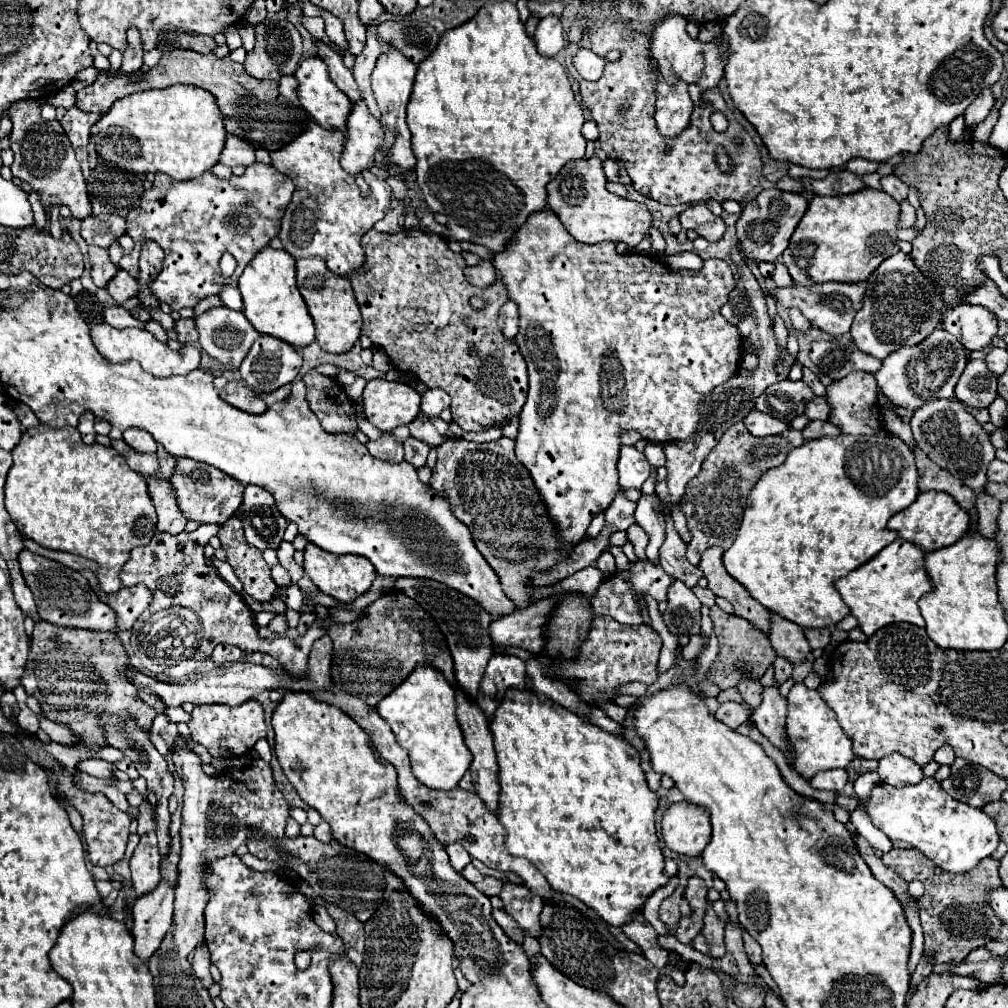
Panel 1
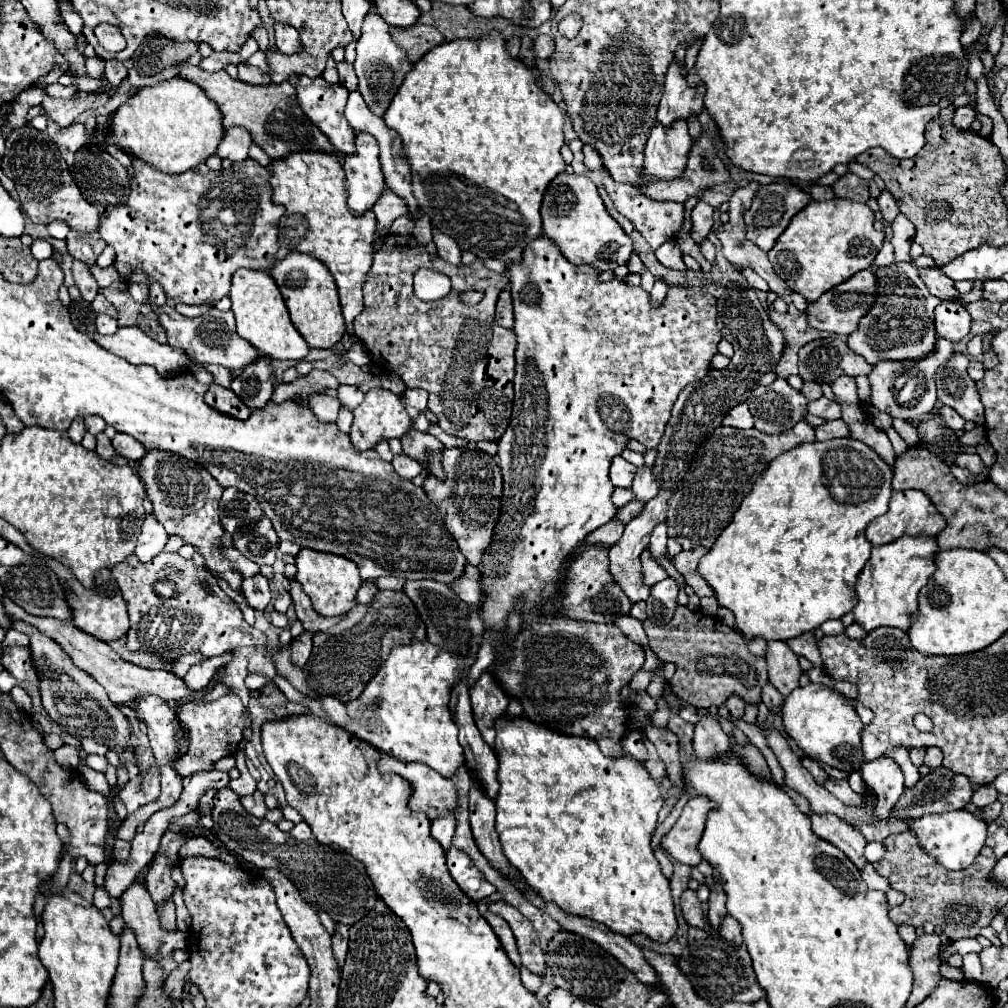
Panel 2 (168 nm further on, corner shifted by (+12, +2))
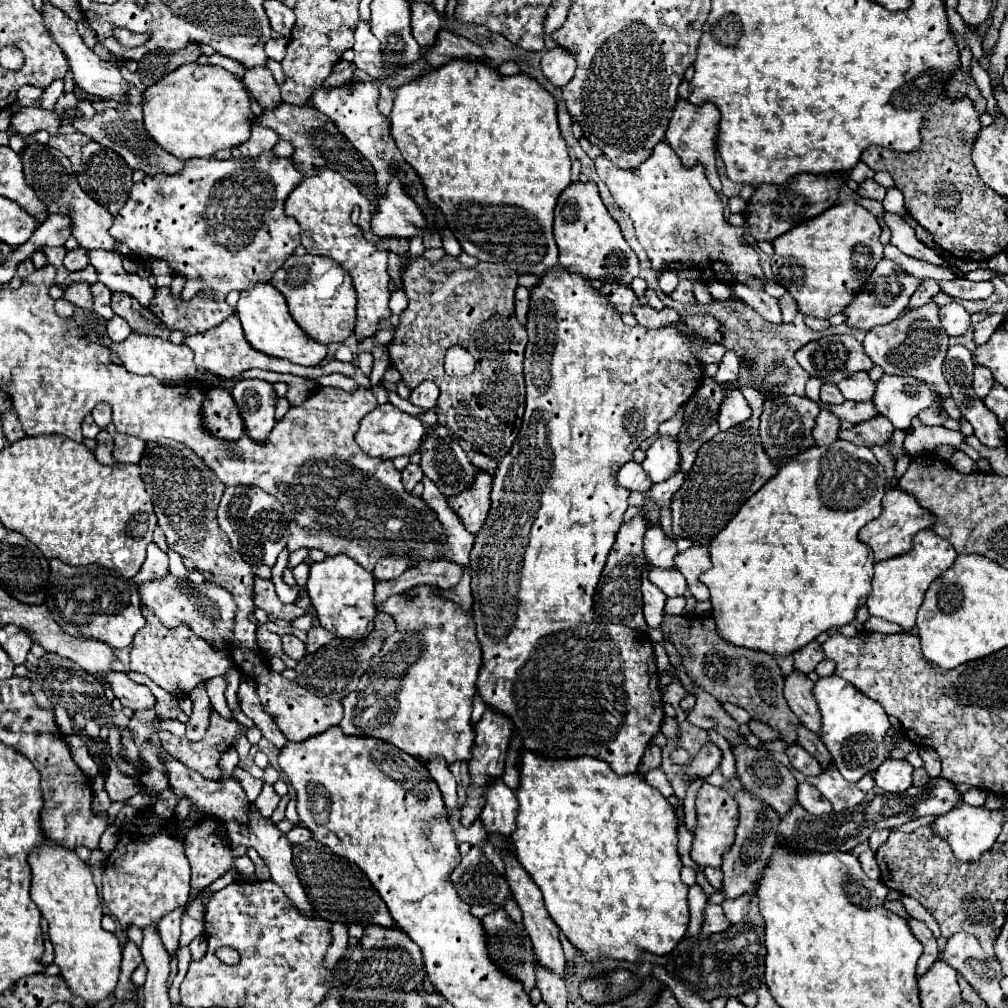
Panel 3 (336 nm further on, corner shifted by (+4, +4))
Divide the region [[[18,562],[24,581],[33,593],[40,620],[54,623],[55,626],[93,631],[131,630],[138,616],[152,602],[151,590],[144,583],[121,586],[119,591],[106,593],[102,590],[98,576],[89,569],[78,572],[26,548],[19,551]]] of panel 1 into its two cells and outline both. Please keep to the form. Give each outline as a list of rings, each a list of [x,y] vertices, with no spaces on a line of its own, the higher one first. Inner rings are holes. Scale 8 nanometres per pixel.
[[[24,548],[18,553],[20,570],[26,585],[33,593],[40,620],[55,626],[90,629],[93,631],[117,632],[117,616],[109,604],[103,603],[92,590],[89,581],[75,569],[62,565],[59,561],[41,557]]]
[[[86,569],[81,571],[84,578],[89,581],[93,591],[98,594],[103,603],[109,604],[117,616],[117,630],[131,630],[138,616],[148,608],[152,602],[153,595],[144,583],[133,586],[121,586],[119,591],[106,593],[102,590],[98,576],[93,571]]]

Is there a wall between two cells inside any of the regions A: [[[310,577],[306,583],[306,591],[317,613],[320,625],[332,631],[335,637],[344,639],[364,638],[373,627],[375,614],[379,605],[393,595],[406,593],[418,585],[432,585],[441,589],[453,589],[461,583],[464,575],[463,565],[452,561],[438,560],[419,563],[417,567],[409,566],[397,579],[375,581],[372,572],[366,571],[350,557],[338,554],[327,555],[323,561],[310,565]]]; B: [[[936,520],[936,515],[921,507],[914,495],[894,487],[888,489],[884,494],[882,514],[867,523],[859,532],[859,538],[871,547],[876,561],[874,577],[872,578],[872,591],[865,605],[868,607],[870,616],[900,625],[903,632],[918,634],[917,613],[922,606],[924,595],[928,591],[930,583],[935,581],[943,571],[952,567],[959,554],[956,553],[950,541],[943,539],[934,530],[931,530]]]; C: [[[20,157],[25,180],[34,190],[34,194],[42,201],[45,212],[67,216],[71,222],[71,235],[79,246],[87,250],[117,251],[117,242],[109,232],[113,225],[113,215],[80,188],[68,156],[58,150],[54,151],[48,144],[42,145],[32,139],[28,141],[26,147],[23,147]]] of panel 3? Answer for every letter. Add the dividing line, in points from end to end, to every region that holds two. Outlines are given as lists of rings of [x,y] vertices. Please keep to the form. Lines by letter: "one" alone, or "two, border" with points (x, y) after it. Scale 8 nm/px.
A: two, border (375, 581), (373, 605), (377, 609)
B: two, border (930, 528), (920, 530), (913, 537), (911, 547), (907, 551), (876, 562)
C: one

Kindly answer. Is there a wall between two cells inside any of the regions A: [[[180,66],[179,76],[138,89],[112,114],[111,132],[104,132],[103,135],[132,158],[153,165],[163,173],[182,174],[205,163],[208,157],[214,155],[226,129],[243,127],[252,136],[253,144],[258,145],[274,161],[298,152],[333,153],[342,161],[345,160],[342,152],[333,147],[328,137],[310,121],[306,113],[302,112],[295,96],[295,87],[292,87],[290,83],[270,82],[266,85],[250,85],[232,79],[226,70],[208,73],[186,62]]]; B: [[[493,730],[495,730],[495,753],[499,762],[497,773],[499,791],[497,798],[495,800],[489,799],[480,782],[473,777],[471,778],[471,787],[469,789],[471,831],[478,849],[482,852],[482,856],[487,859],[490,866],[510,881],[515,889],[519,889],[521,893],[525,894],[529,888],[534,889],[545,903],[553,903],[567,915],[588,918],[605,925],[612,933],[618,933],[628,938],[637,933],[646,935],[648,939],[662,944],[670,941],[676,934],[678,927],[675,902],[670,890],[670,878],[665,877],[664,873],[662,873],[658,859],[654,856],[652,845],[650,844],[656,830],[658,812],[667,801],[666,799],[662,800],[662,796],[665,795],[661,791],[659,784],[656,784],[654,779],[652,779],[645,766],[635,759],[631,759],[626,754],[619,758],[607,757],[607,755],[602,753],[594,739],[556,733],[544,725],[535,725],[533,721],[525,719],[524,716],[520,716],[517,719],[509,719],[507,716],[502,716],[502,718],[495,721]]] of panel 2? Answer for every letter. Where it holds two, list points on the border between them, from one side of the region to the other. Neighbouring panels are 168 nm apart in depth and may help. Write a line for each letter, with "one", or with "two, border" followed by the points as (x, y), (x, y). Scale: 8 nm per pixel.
A: two, border (179, 76), (195, 82), (205, 92), (219, 108), (222, 116), (221, 123), (226, 128)
B: two, border (495, 800), (494, 827), (502, 852), (524, 878), (529, 887)

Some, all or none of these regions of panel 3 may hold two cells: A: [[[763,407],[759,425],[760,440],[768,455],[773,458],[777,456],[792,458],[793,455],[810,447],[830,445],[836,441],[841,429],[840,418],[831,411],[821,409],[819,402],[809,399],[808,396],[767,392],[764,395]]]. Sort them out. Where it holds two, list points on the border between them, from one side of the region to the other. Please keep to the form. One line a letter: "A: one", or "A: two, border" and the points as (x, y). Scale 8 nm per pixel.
A: two, border (821, 409), (810, 431), (815, 445)

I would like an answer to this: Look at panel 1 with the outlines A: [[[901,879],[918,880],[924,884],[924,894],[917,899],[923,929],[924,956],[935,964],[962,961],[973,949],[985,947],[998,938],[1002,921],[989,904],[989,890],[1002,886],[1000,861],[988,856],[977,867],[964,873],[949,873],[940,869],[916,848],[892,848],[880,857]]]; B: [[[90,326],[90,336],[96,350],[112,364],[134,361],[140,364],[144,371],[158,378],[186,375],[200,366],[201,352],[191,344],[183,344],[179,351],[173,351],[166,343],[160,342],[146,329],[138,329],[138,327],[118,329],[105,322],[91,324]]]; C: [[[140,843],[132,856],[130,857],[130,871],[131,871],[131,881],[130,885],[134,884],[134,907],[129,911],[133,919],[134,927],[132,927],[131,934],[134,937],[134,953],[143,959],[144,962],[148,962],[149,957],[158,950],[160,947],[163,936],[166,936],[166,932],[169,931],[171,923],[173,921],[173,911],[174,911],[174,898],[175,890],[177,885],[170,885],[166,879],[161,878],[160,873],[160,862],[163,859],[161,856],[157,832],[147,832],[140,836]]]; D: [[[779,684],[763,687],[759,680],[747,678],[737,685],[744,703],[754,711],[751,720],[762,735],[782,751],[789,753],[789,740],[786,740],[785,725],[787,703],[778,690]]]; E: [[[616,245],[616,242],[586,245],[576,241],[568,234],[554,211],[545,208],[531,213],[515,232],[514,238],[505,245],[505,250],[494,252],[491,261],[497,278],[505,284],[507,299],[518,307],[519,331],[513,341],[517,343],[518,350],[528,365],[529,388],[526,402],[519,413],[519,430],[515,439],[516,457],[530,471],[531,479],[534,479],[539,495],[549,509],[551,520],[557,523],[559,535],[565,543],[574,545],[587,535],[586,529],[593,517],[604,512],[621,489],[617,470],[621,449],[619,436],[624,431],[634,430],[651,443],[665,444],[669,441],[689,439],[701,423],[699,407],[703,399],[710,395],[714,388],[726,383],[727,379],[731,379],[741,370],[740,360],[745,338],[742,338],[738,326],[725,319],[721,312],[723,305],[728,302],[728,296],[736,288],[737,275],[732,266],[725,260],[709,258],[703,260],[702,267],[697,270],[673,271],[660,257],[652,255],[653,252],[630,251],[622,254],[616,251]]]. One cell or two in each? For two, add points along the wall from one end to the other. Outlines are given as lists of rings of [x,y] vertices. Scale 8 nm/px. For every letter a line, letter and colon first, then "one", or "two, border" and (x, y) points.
A: one
B: one
C: two, border (161, 878), (151, 890), (136, 896)
D: two, border (763, 687), (761, 690), (761, 700), (753, 710)
E: one

